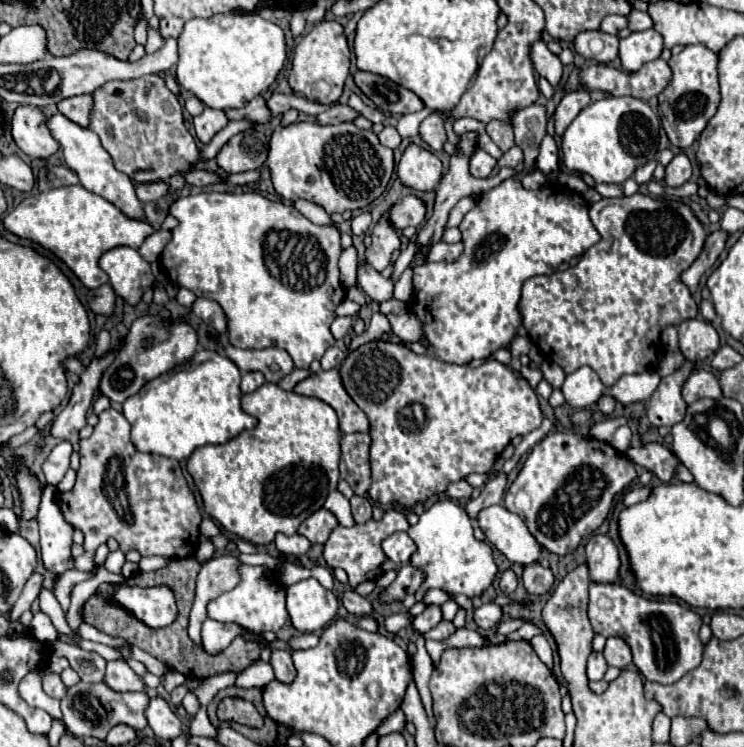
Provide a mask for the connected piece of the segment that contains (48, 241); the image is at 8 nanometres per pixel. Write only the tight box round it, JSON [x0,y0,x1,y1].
[3,185,153,289]

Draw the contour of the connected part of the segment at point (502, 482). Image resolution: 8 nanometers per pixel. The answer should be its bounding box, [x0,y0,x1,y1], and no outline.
[465,471,507,519]

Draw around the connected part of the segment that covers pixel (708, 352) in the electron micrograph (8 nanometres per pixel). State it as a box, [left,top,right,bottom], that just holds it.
[679,319,719,361]

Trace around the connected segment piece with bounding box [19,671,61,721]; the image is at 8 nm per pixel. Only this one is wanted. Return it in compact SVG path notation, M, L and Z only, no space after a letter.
M31 671L19 685L21 697L31 705L31 707L41 707L45 709L53 719L61 721L61 709L59 709L59 701L49 697L43 687L41 687L41 671Z

